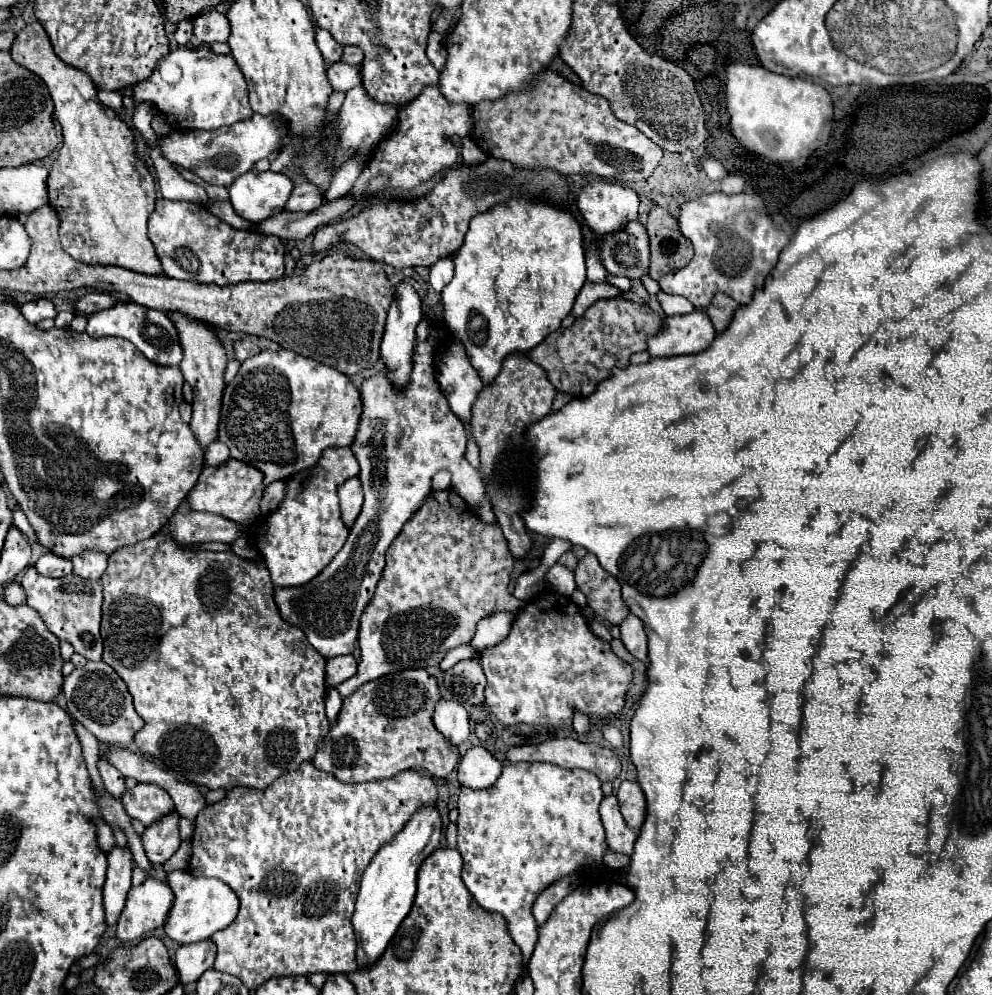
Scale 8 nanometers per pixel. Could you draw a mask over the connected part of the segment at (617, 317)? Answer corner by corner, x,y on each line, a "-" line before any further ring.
624,297
598,299
572,327
550,333
540,345
528,351
528,357
546,371
548,381
556,391
584,397
590,395
600,381
610,377
612,367
624,369
630,365
634,353
646,351
646,339
656,333
660,325
662,317
648,305
632,303

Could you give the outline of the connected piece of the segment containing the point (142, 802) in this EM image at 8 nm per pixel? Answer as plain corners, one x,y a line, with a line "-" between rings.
138,783
136,787
126,789
122,795
122,803
126,813
132,819
142,821
144,825
150,825
152,821
174,809
168,793
152,783

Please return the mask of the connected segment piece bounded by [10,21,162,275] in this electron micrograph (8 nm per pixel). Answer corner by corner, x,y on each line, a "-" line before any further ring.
38,21
18,31
10,55
18,65
30,69
46,83
54,101
54,117
62,125
64,145
48,177
48,197
60,217
60,241
66,253
92,265
118,265
144,275
162,275
160,259
146,233
146,223
156,203
156,183
144,163
134,155
134,139
128,125
112,109
100,105
96,99
96,87
88,73
70,67
56,57
48,35

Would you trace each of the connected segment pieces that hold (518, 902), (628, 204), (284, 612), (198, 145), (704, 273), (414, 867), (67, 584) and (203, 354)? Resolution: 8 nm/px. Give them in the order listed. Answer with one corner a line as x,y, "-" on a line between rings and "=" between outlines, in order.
508,763
504,765
502,769
502,775
498,777
498,781
488,787
488,789
482,789
482,791
472,791
472,789
460,789
460,795
458,795
458,851
462,855
462,881
466,885
466,889
472,893
472,897
478,901
480,907
484,907
486,911
492,911
492,913
500,913
506,917
508,921
508,931
514,939
514,943
522,949
522,957
524,959
530,959
532,951
534,951
534,945
536,945
536,939
538,939
538,925
536,925
536,919
532,917
532,901
540,895
540,889
546,889
548,883
568,875
568,873
574,873
578,869
602,869
602,855
608,851
608,847
604,847
604,829
602,829
602,821
600,821
600,813
598,813
598,807
600,807
600,801
602,801
602,789
600,789
600,779
594,775
594,773
588,773
584,769
562,769
562,767
556,767
556,765
550,765
550,763
=
596,181
578,193
578,209
596,235
614,233
638,217
638,195
630,187
=
424,319
424,321
420,321
416,333
418,333
418,341
416,341
416,353
414,353
414,371
410,375
408,387
398,391
394,385
390,385
384,371
366,379
362,385
364,411
362,411
358,435
352,443
352,451
356,453
356,459
360,463
358,477
364,487
364,505
362,505
358,519
350,527
350,535
348,535
344,547
336,553
332,563
326,569
322,569
322,573
316,575
312,581
298,585
298,587
276,587
274,585
274,601
278,605
280,617
284,617
284,621
288,621
290,625
296,625
298,629
302,629
308,643
324,659
348,655
354,651
354,643
358,639
360,615
364,611
364,605
368,605
368,601
372,599
372,593
380,581
380,575
384,569
384,553
390,547
390,543
396,539
402,525
408,521
408,517
412,517
412,513
416,513
416,509
424,503
426,493
432,491
432,475
438,469
450,469
452,487
456,489
456,493
460,493
460,497
464,497
464,501
476,513
480,513
482,521
488,521
488,523
496,521
496,517
492,513
492,505
484,497
484,483
482,483
478,469
474,469
464,459
464,451
466,451
464,425
448,409
448,401
440,393
440,385
434,375
434,353
440,351
440,345
448,337
448,331
434,329
432,323
=
258,113
230,127
220,127
214,131
190,129
190,131
172,131
164,137
158,137
158,147
164,159
168,159
172,165
180,165
196,173
206,183
224,187
228,187
238,175
250,171
256,161
268,157
272,151
278,151
280,145
282,139
274,127
272,117
264,117
=
706,193
684,203
676,219
680,233
692,241
694,257
690,265
664,275
658,285
666,293
686,297
696,309
704,309
714,293
726,293
738,303
748,303
754,289
774,269
780,249
788,245
788,235
768,217
764,201
756,193
=
424,805
406,821
406,825
388,843
384,843
376,851
376,855
368,863
362,875
360,893
356,897
356,909
352,915
352,925
358,943
356,951
358,967
370,965
372,961
376,961
376,957
380,957
380,953
384,953
400,921
404,921
404,917
408,915
416,895
418,867
438,847
440,833
442,833
442,819
438,807
=
34,567
26,569
22,577
22,587
26,591
26,603
38,611
46,627
62,639
62,635
70,635
70,645
76,649
76,653
84,655
88,661
100,661
102,659
102,637
100,637
100,611
102,611
102,585
100,581
84,581
76,577
74,573
68,575
68,579
46,579
36,573
=
168,311
170,321
176,325
178,333
180,333
180,345
182,345
182,361
180,361
180,371
186,379
188,385
192,385
194,389
194,401
192,401
192,421
190,427
196,435
196,439
200,441
200,445
206,449
206,445
210,445
216,439
216,429
218,429
218,421
220,421
220,401
222,401
222,393
224,393
224,369
226,369
226,353
224,347
220,343
220,339
216,337
216,331
204,323
198,321
182,311

